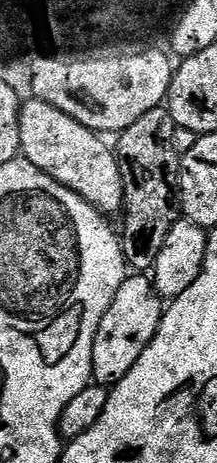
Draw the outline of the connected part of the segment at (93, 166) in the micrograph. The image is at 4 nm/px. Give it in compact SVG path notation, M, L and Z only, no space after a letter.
M34 97L28 98L19 108L22 158L29 160L37 169L77 193L111 217L123 209L123 178L119 172L119 160L109 146L102 143L100 136L73 117L61 113L53 105Z

